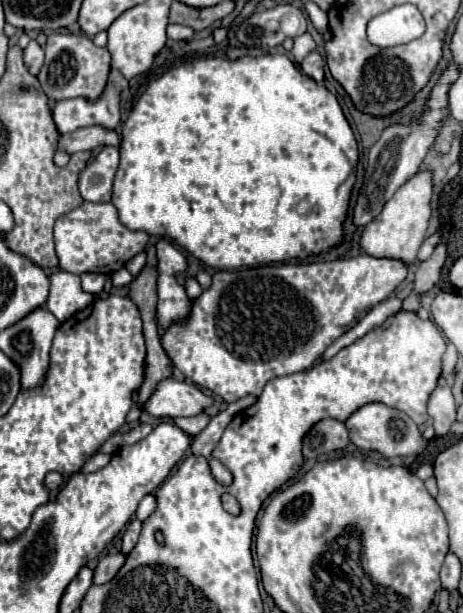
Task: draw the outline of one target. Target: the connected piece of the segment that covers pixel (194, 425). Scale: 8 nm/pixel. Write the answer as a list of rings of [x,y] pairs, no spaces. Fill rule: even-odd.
[[[201,414],[201,416],[193,416],[193,418],[175,418],[173,420],[181,430],[185,430],[187,434],[195,436],[199,434],[207,424],[209,424],[209,416],[207,414]]]

